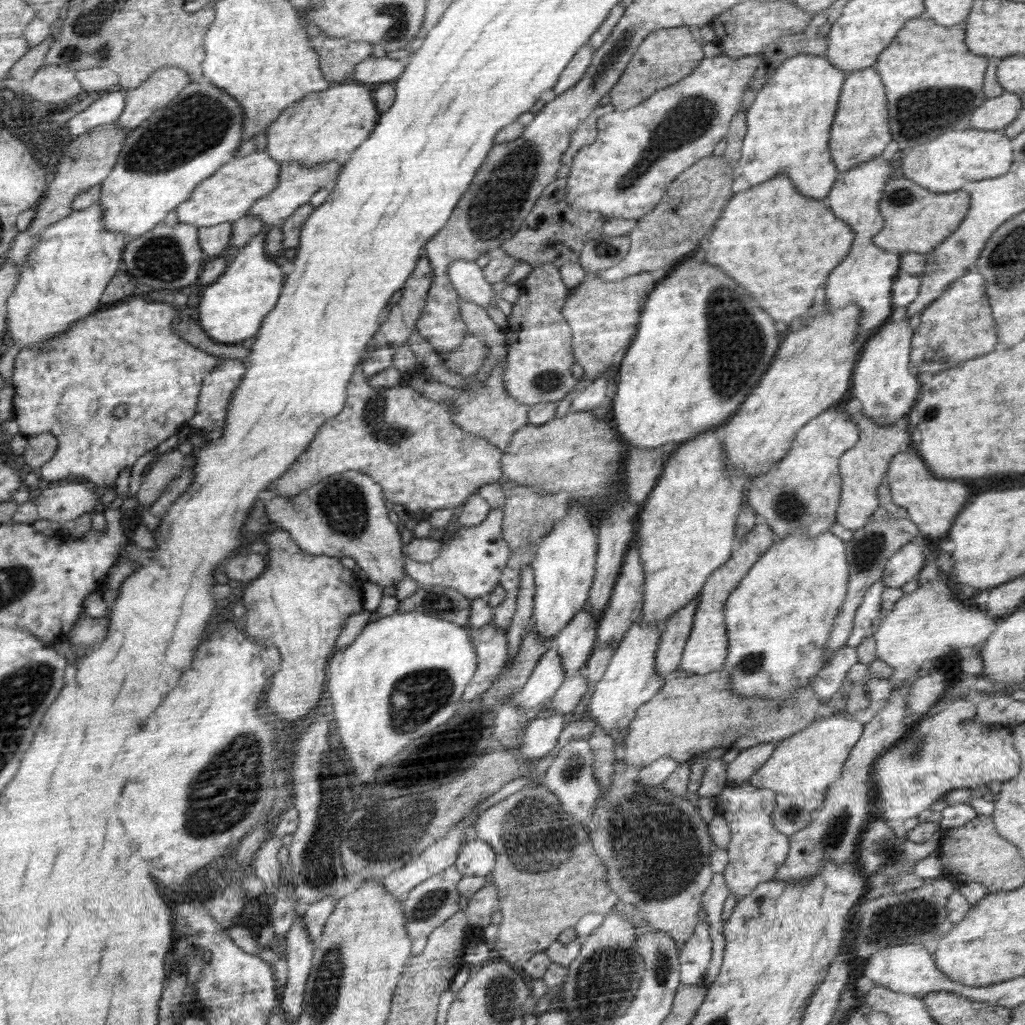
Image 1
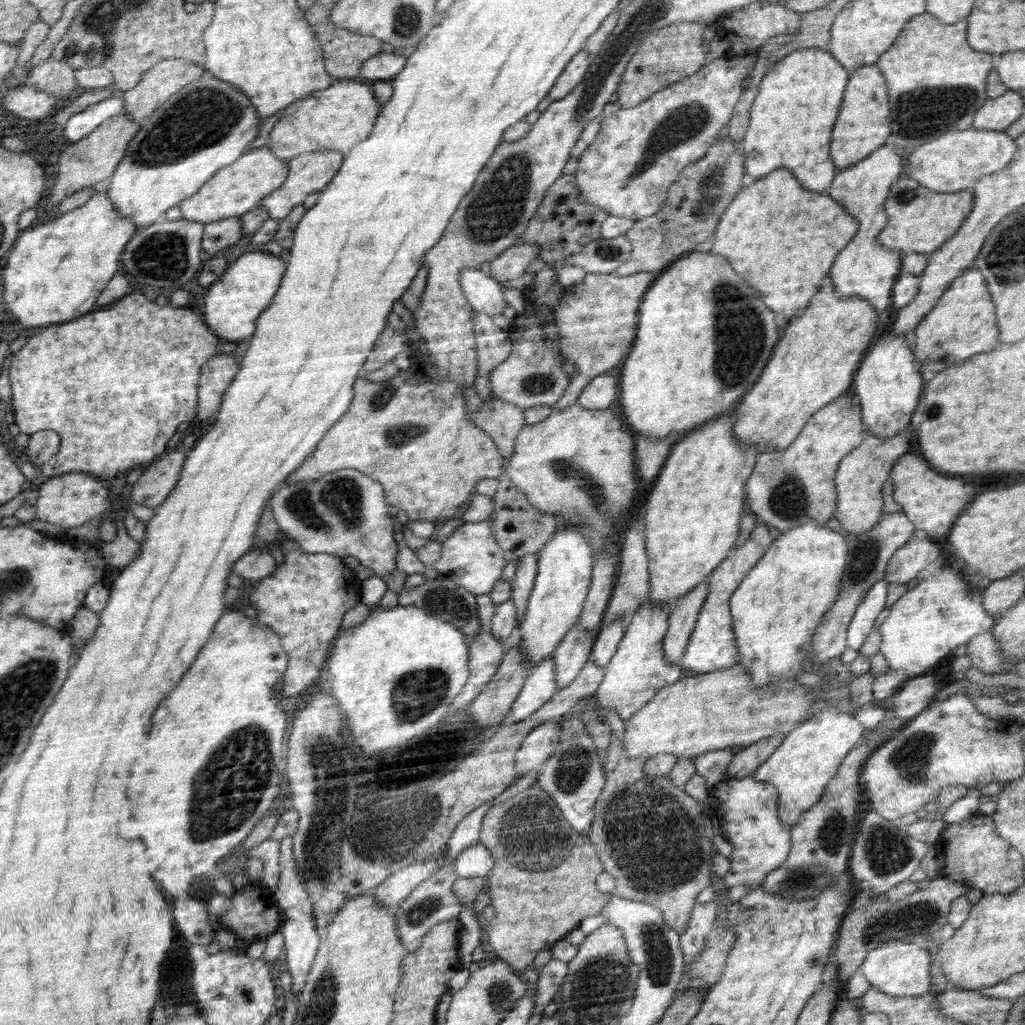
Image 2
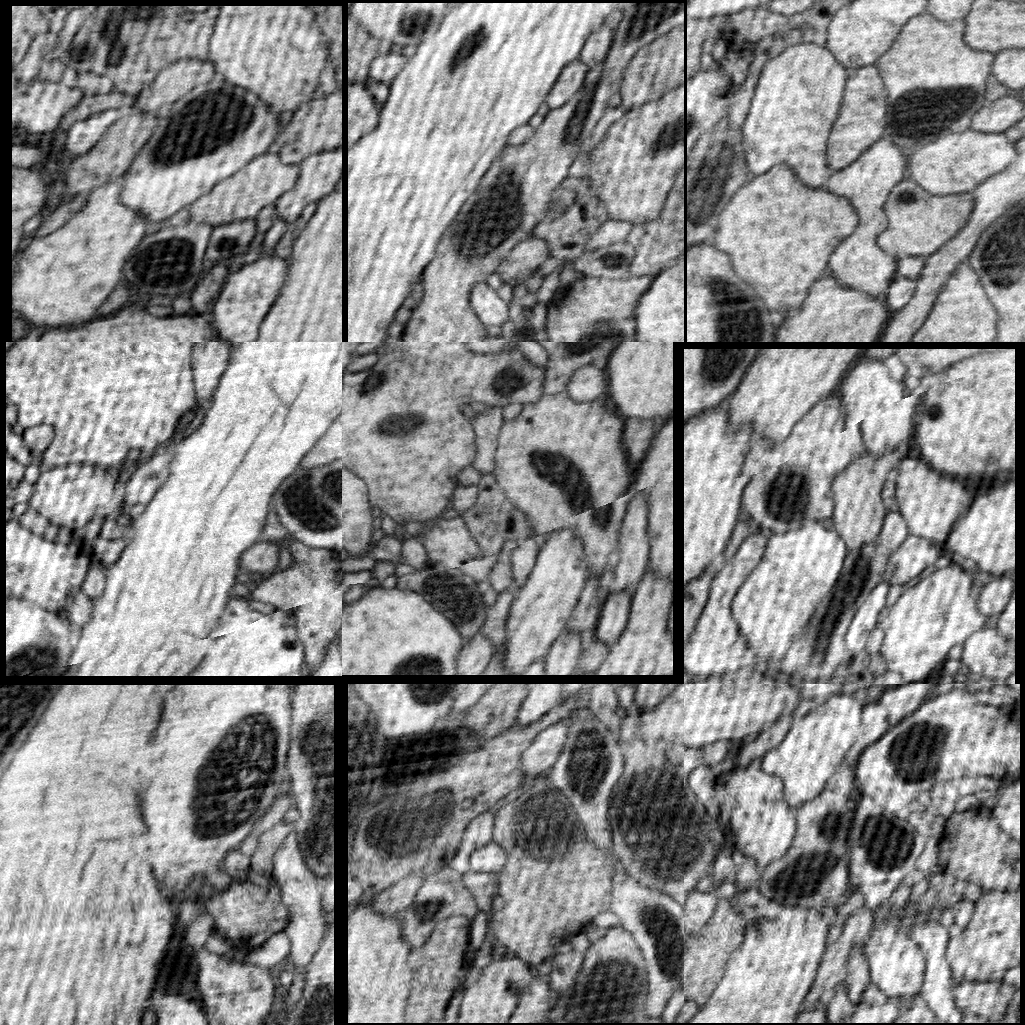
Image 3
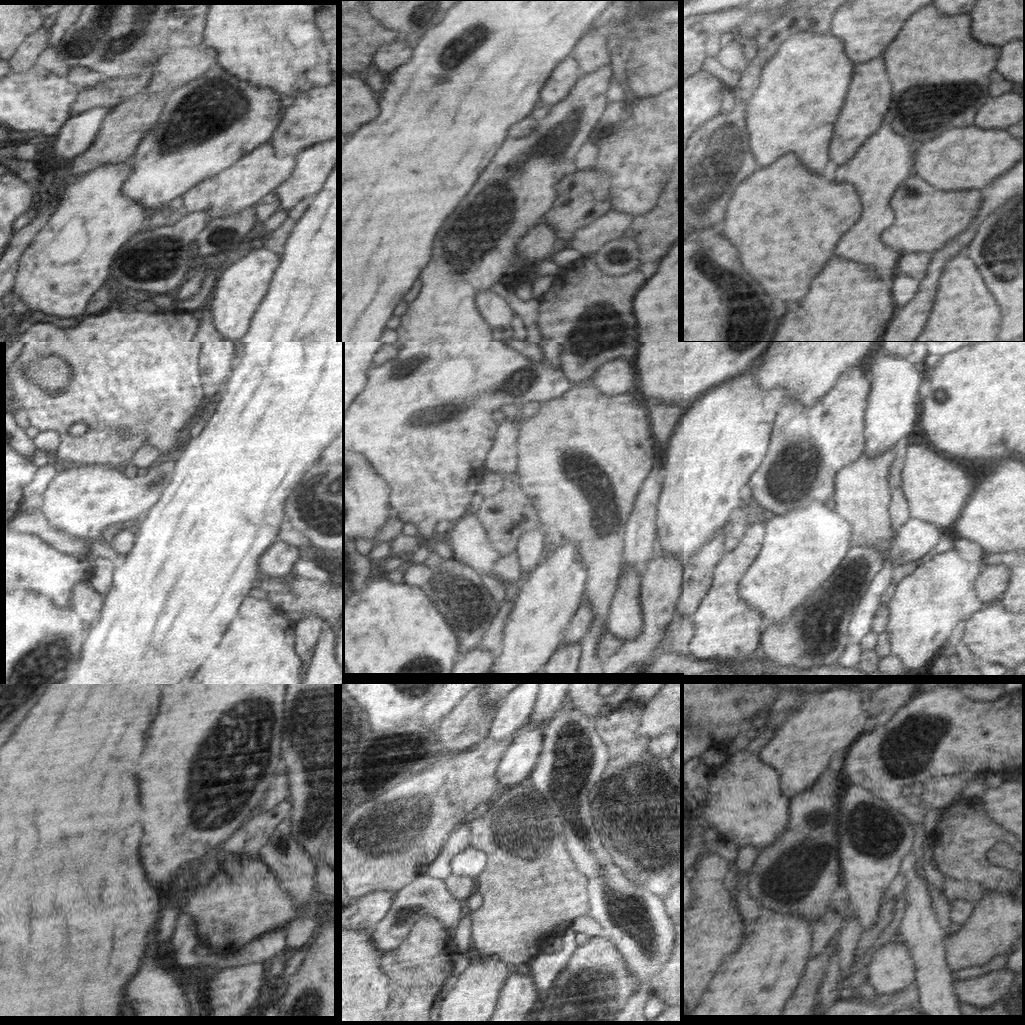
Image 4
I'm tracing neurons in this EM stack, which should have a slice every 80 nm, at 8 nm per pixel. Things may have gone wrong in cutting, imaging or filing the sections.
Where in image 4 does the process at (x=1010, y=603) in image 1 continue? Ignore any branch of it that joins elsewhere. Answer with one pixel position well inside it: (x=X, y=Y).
(x=994, y=581)

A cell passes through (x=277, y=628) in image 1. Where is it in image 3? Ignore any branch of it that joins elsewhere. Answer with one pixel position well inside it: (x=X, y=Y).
(x=310, y=594)

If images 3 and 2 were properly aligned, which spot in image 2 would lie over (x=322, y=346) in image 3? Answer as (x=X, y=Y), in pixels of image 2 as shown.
(x=325, y=351)

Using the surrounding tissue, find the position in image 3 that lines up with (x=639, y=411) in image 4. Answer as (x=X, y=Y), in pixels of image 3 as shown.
(x=617, y=416)

